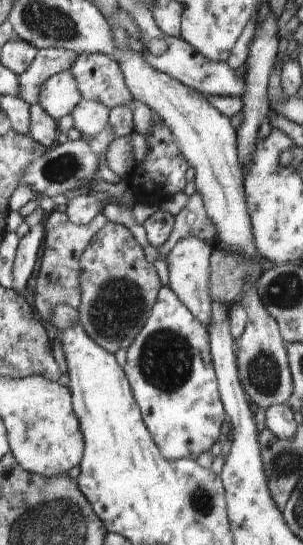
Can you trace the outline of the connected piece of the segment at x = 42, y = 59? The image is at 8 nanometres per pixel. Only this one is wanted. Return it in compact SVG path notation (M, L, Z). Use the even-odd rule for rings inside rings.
M40 48L28 69L18 76L19 97L30 102L39 99L44 82L52 75L71 69L78 54L62 48Z

